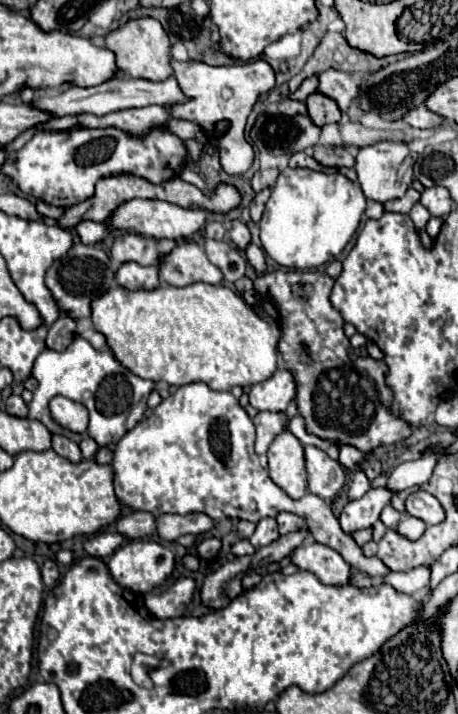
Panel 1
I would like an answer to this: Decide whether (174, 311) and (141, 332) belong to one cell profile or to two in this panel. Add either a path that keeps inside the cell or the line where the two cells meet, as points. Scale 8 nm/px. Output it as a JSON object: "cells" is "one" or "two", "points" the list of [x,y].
{"cells":"one","points":[[158,315]]}

